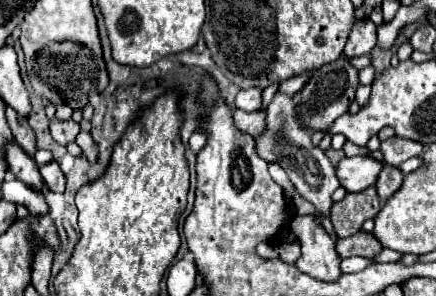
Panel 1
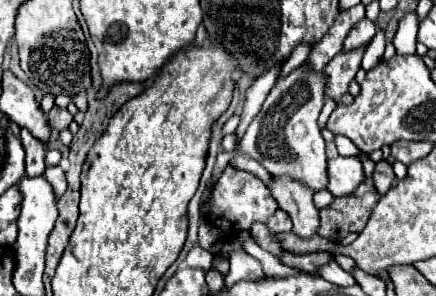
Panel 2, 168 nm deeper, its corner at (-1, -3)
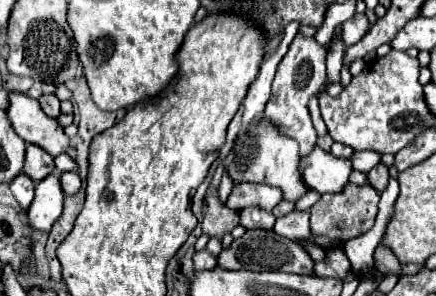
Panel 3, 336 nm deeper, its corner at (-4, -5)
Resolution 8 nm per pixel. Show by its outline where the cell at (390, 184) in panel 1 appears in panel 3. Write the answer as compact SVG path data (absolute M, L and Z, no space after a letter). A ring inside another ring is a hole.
M381 162L381 164L377 164L373 170L367 172L367 178L369 178L369 184L371 184L377 192L383 192L383 190L387 188L387 184L389 184L389 170L387 170L387 166Z

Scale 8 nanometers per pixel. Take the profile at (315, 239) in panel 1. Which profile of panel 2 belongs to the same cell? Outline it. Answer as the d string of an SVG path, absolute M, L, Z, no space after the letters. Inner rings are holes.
M288 176L274 178L274 184L270 186L272 196L276 196L276 202L282 210L286 210L294 222L294 234L300 238L312 238L318 234L320 228L320 216L316 206L312 204L312 190L302 188Z

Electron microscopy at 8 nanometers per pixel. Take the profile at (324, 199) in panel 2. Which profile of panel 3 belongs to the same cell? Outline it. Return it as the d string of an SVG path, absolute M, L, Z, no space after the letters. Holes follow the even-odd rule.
M307 190L307 194L301 196L299 202L295 202L295 208L297 210L309 210L319 198L321 198L321 194L315 194L315 190Z

